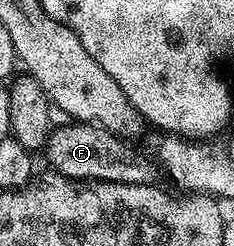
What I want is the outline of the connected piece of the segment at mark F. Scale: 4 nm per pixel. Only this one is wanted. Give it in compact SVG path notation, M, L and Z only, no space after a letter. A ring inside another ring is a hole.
M68 122L66 126L57 125L49 133L45 140L44 154L47 164L53 171L62 174L64 177L74 177L76 180L100 180L100 181L122 181L128 185L157 185L162 178L161 165L155 159L148 159L119 136L110 134L108 130L95 127L92 124L79 122Z

